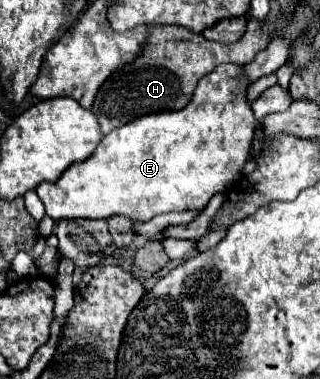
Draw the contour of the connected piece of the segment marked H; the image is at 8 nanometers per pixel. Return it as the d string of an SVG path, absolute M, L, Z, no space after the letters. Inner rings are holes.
M250 24L246 34L234 44L206 40L202 34L194 34L182 26L150 26L142 56L138 56L130 66L114 72L96 94L92 110L98 116L102 132L108 134L110 130L134 120L134 116L184 108L192 98L200 78L226 62L248 64L260 50L270 44L270 40L270 28L260 24Z

